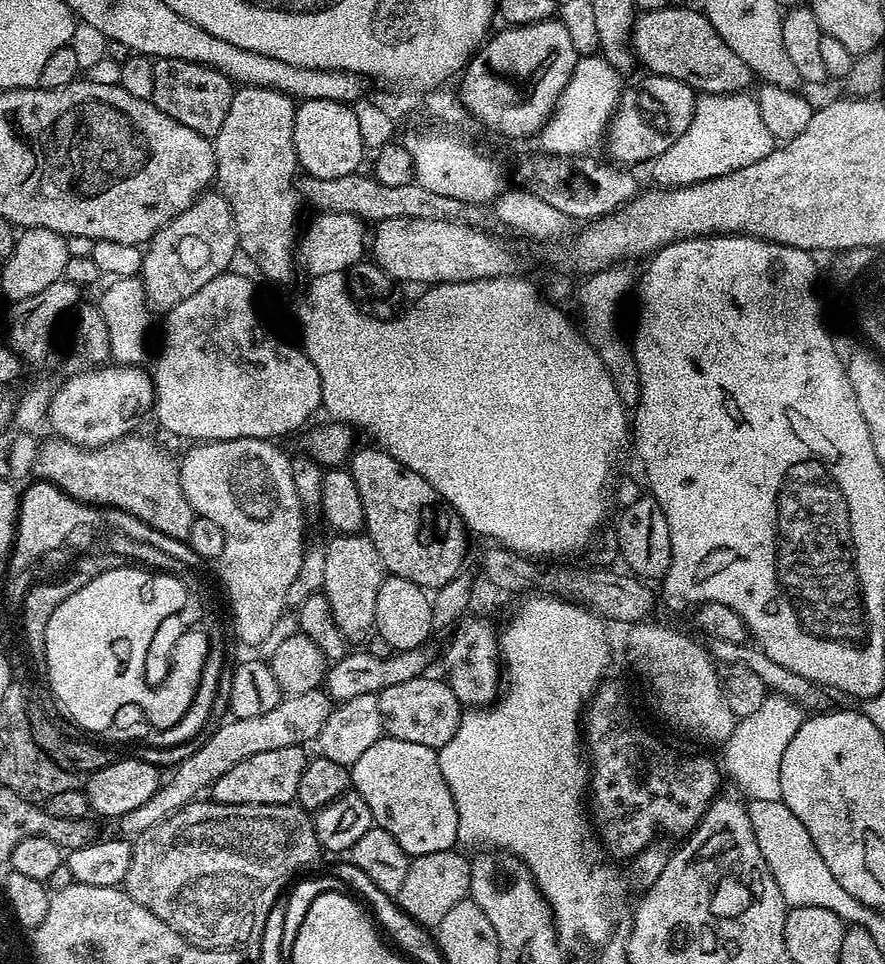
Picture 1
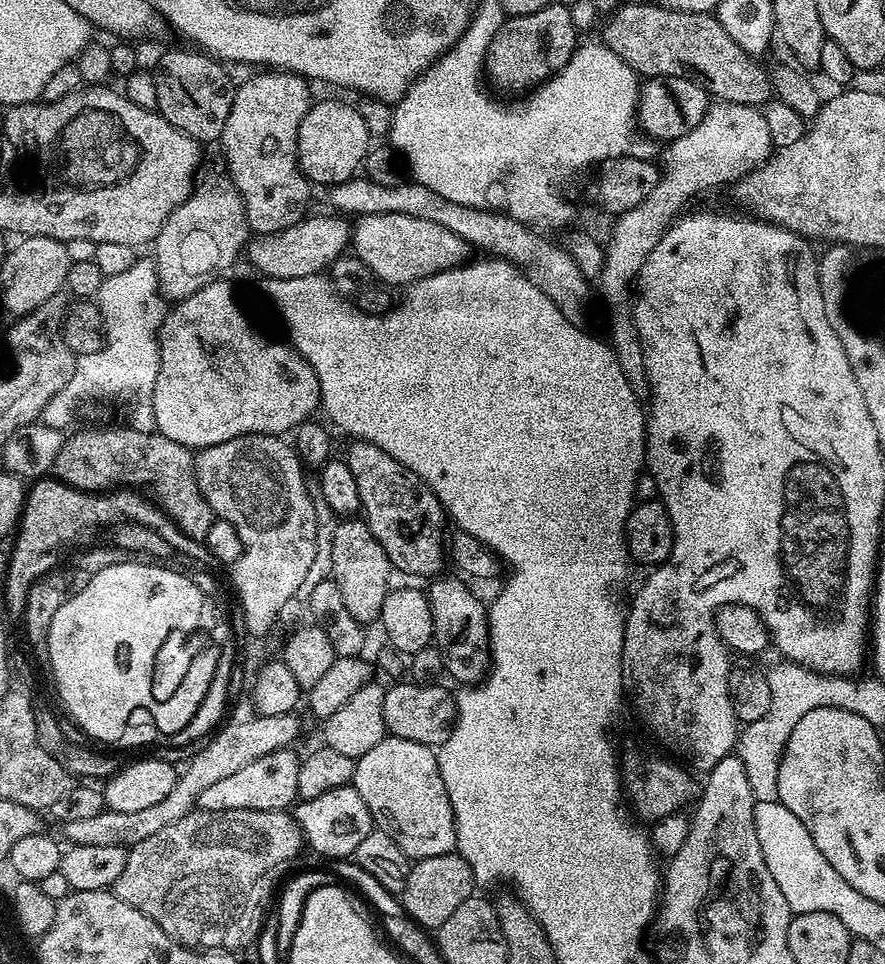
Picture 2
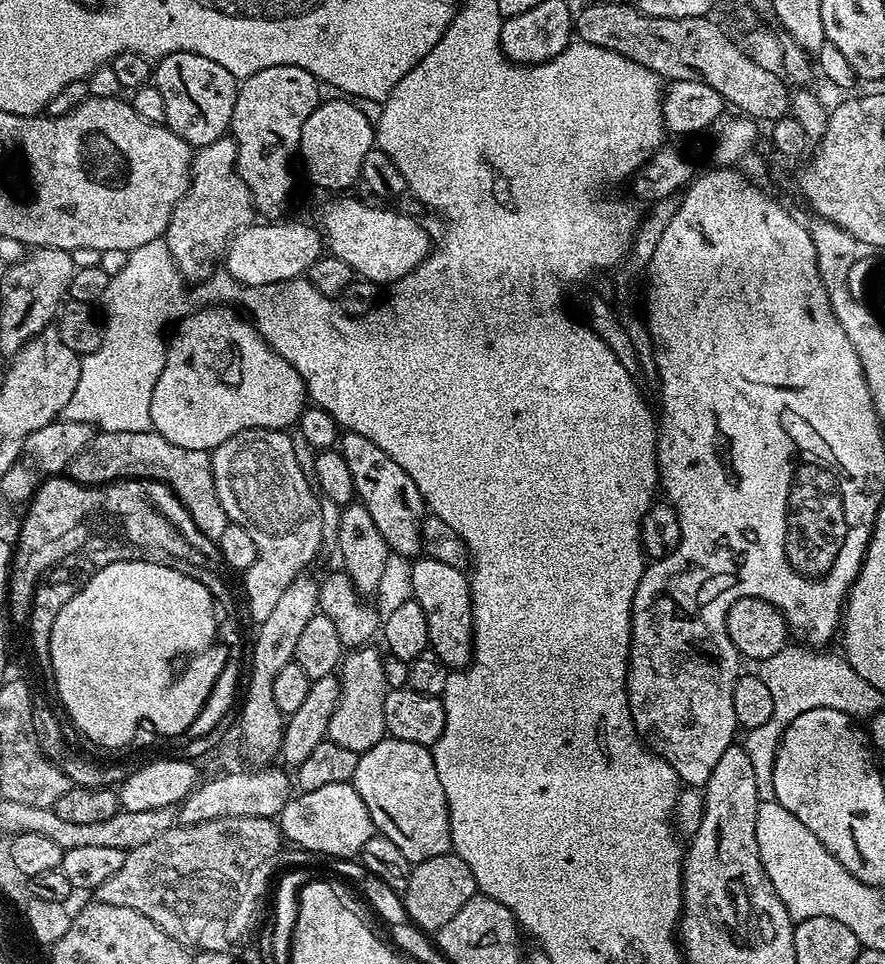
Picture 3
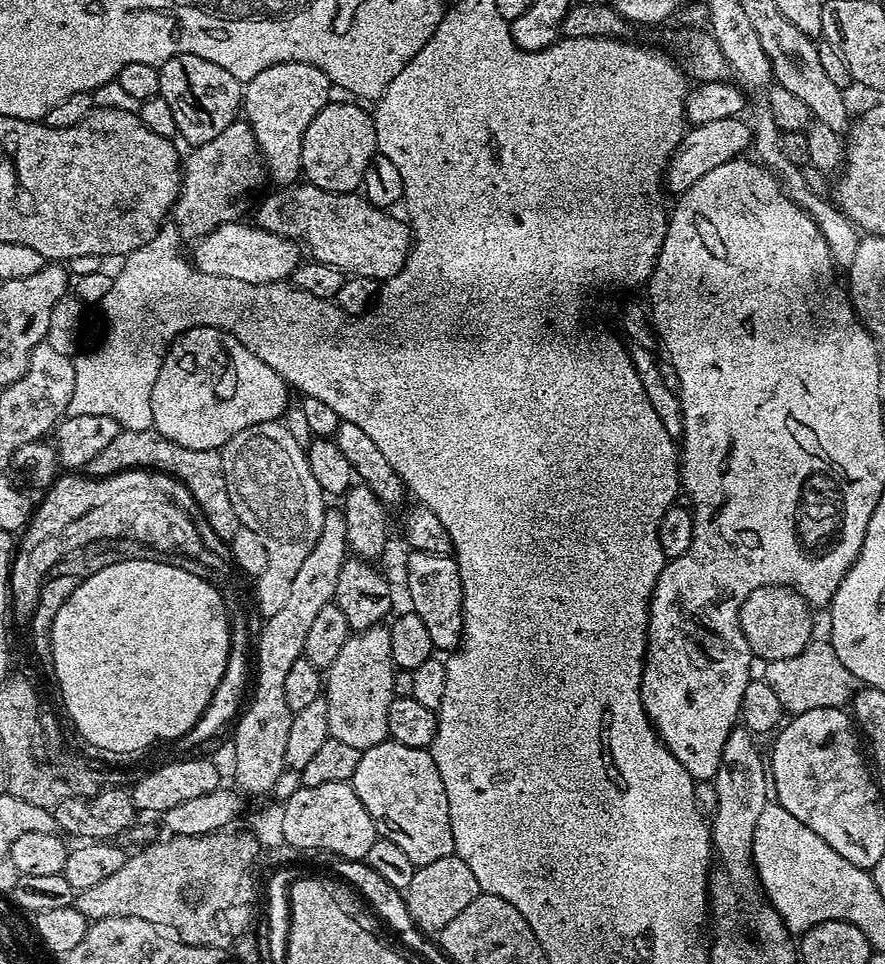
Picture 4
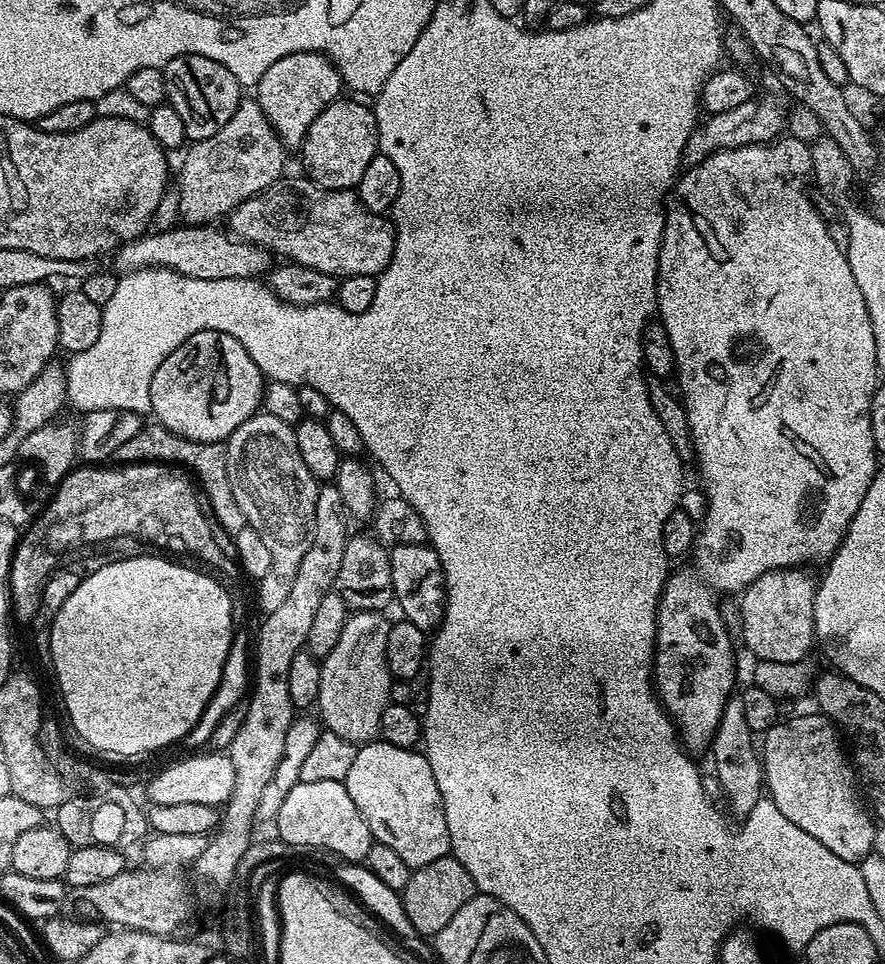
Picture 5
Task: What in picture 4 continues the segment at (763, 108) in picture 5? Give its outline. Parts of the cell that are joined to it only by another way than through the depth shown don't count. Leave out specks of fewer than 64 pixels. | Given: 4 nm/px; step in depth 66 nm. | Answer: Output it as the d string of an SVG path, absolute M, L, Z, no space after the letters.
M740 116L730 118L718 118L718 122L702 122L691 125L685 131L684 136L674 146L674 150L668 155L668 163L664 165L663 183L667 191L673 194L685 192L702 174L722 166L722 162L730 162L743 157L749 151L749 144L752 141L752 134L748 129L747 119Z

